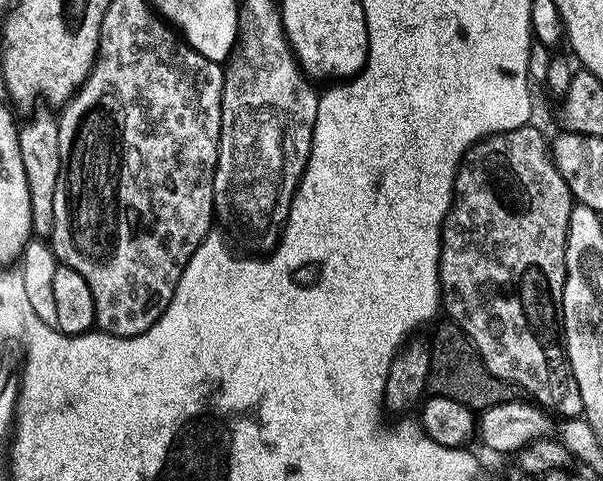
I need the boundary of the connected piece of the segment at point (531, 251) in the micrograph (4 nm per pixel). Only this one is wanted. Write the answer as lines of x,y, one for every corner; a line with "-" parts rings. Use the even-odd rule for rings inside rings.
532,125
522,127
518,131
510,131
509,133
499,133
493,137
487,137
484,141
476,144
469,153
464,156
464,163
460,166
460,172
456,175
456,199
451,211
448,212
448,221
444,225
444,238
442,239
442,255
440,256
440,291
442,294
442,309
445,314
449,313
453,317
455,328
460,329
471,341
473,347
480,352
480,357
486,363
487,369
503,381
510,382
512,385
517,385
523,392
530,393
530,396
539,406
547,410
562,414
565,420
579,420
584,417
584,404
582,397
576,387
576,382
573,379
572,368
569,365
569,357
565,349
565,331
564,331
564,313
563,313
563,293
567,283
567,237
570,235
570,219
574,208
574,198
570,187
566,183
566,179
562,179
562,175
558,171
555,160
552,156
552,145
546,138
542,137
541,132
536,131

